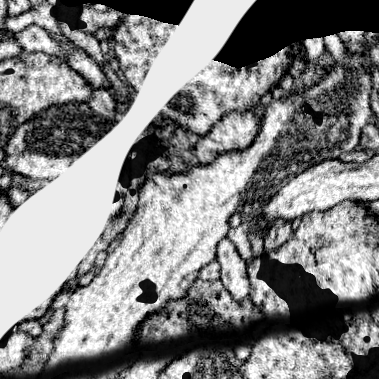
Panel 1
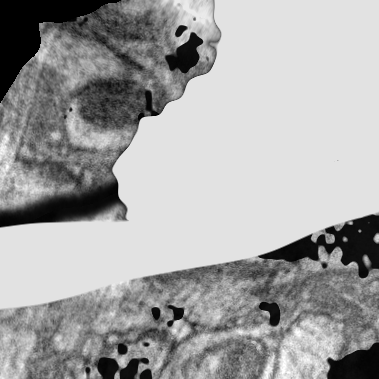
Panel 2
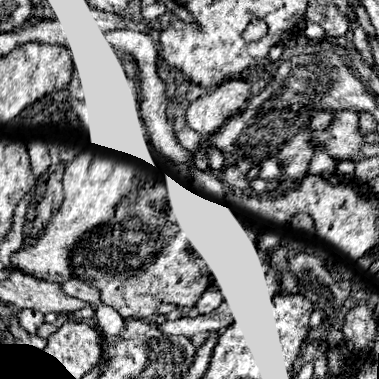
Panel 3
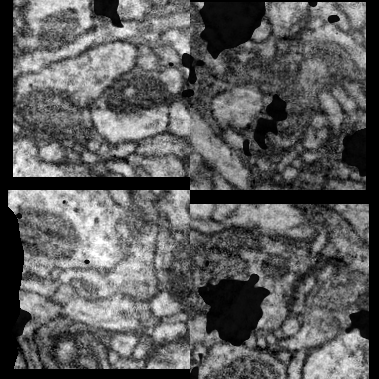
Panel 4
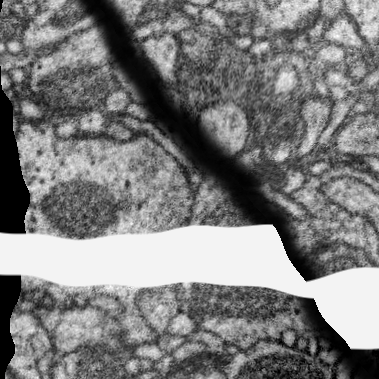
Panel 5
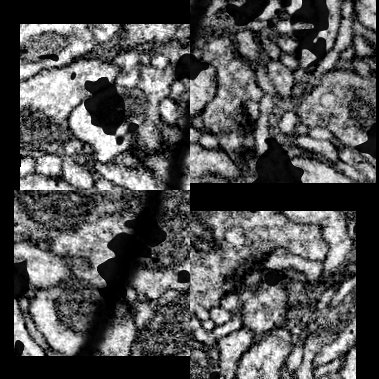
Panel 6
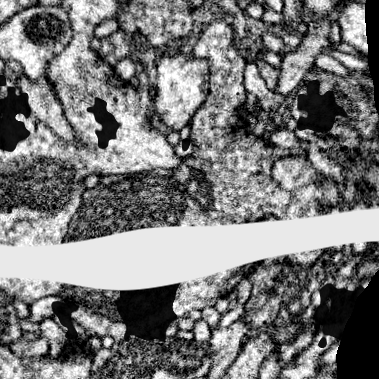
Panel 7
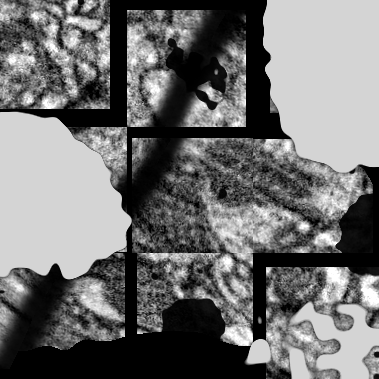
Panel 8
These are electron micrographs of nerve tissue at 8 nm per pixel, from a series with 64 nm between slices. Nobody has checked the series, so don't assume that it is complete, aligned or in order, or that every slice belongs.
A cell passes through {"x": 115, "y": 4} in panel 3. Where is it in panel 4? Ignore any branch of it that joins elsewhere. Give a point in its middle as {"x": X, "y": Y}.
{"x": 125, "y": 7}

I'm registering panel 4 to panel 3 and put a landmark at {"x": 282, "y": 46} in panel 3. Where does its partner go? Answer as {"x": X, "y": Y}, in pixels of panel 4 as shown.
{"x": 290, "y": 43}

